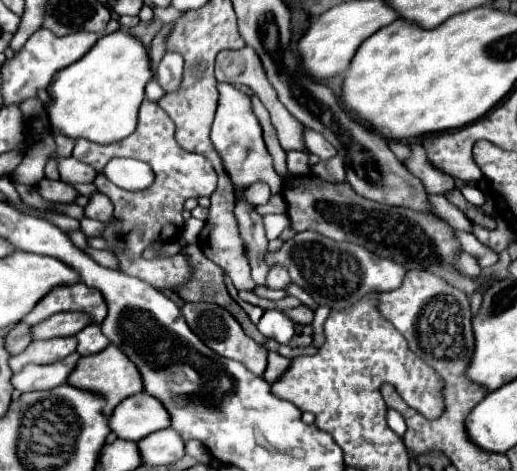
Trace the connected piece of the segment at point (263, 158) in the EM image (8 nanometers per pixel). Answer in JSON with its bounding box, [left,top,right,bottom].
[210,82,284,194]

